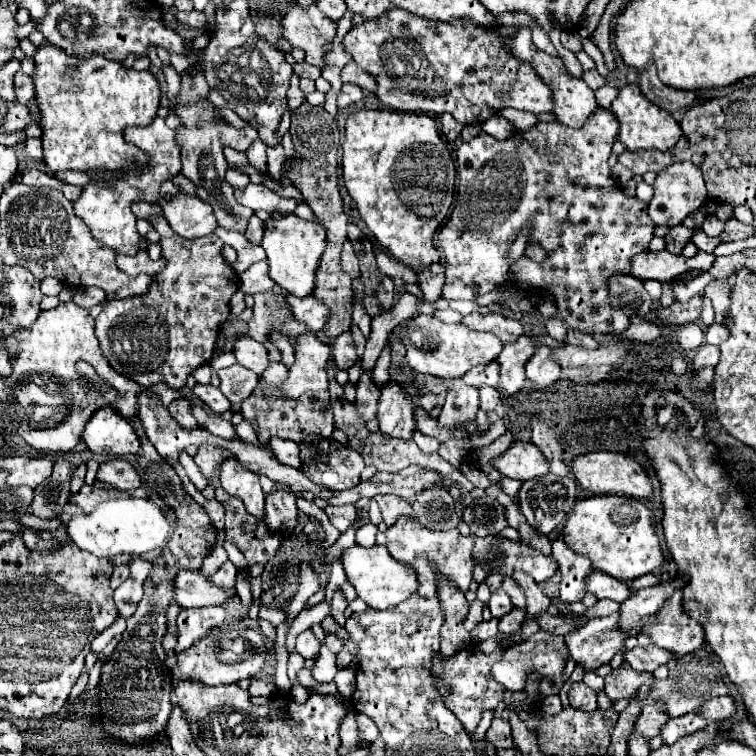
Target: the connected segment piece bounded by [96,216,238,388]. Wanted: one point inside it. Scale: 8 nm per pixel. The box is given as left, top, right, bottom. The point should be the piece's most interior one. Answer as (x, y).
(163, 336)

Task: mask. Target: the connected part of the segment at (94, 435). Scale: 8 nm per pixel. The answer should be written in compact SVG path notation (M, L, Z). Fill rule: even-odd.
M100 408L88 420L82 440L92 454L126 456L138 454L140 442L132 424L112 408Z

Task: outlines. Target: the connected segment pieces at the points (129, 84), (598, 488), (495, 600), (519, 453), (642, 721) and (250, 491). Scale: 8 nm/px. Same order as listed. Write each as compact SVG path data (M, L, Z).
M42 42L34 54L36 74L36 100L40 106L40 128L44 130L44 162L52 174L66 170L136 170L146 168L148 156L134 144L128 144L122 136L128 126L148 126L156 118L160 106L160 86L152 72L136 72L124 68L120 62L110 62L104 56L92 56L90 60L78 60L64 54L58 46Z
M590 452L580 454L570 462L572 474L582 490L590 494L626 494L634 498L646 498L652 494L652 482L644 468L634 460L618 452Z
M500 588L496 592L492 592L490 596L490 602L488 602L488 608L492 612L494 618L502 618L506 612L510 612L514 606L510 602L510 596L506 596L506 592L502 592Z
M514 440L500 456L492 458L492 466L502 476L526 482L536 476L548 474L548 462L532 442Z
M654 702L654 704L646 704L636 726L634 726L634 734L642 734L646 738L654 738L660 734L662 724L666 724L666 720L670 720L664 702Z
M228 458L220 466L220 482L230 496L236 496L244 502L252 516L264 518L264 492L254 472L246 470L242 464L238 464L238 460Z

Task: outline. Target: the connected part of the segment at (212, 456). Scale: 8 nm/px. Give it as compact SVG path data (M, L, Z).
M202 444L198 454L194 456L194 462L198 466L198 470L202 472L202 476L206 480L212 480L216 468L222 464L222 460L226 460L228 452L224 452L222 448L218 446L212 446L212 444Z

